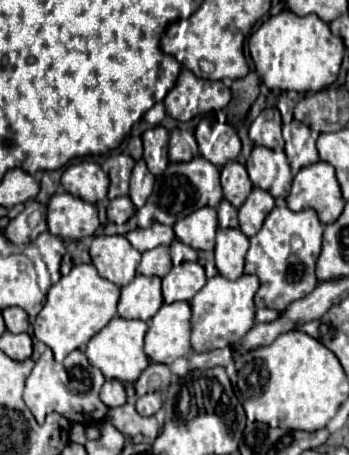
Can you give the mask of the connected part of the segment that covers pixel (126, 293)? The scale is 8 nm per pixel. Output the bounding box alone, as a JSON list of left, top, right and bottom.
[119,274,163,320]

